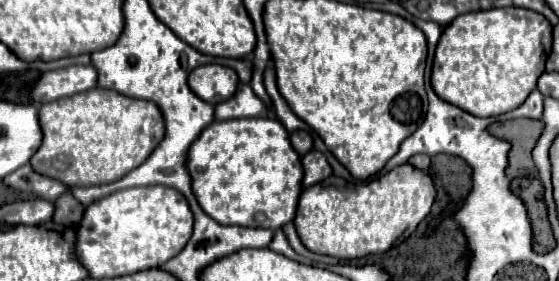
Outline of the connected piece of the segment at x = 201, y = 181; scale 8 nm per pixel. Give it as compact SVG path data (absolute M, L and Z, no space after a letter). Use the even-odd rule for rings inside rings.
M240 118L240 120L224 120L224 122L214 120L192 144L188 152L188 170L192 176L194 194L202 210L220 224L258 226L254 222L254 216L258 212L264 212L266 222L262 224L262 228L278 230L284 224L294 220L300 192L304 190L302 186L304 168L302 168L300 154L292 148L284 124L274 118Z

